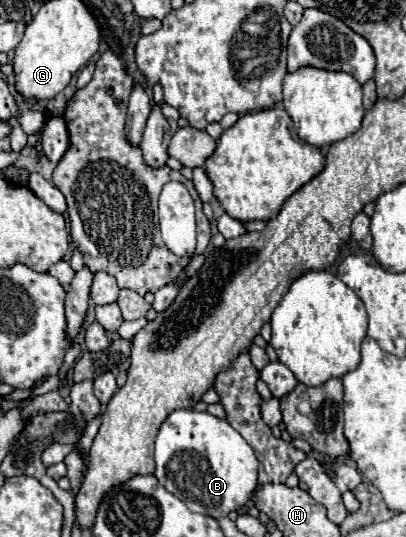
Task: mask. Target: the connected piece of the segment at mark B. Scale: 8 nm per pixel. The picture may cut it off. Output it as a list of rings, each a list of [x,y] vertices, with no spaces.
[[[175,410],[173,414],[169,414],[169,418],[161,424],[155,440],[155,462],[157,462],[155,476],[159,484],[173,496],[183,500],[187,508],[195,514],[223,518],[229,512],[245,506],[257,488],[257,458],[253,448],[227,420],[219,420],[207,412]]]

